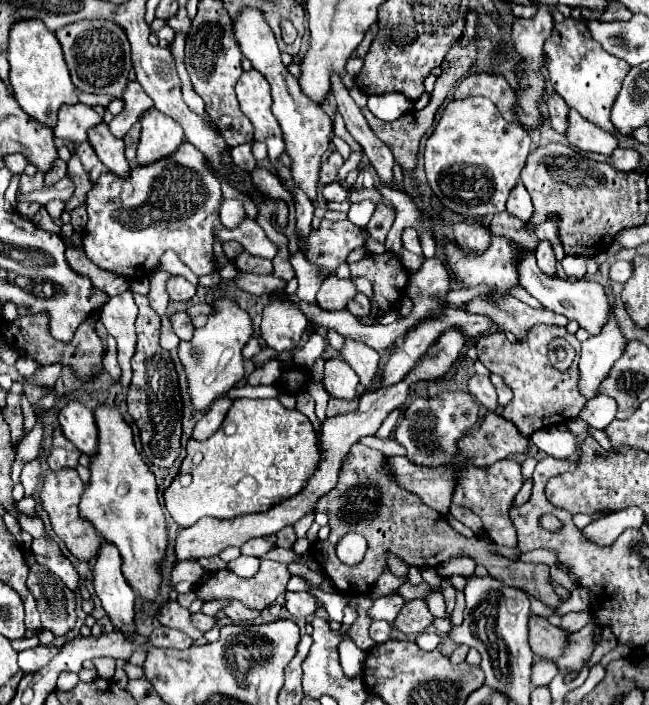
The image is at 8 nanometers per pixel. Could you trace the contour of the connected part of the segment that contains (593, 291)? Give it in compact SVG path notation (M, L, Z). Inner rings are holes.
M526 252L524 258L520 260L518 276L520 276L522 288L528 290L534 298L538 298L544 308L548 308L552 312L558 312L558 314L566 316L568 320L576 320L580 324L580 328L584 328L590 336L600 334L602 328L604 328L604 322L608 322L608 316L612 314L612 308L610 308L610 302L606 298L606 290L604 290L602 284L598 284L594 280L568 282L568 280L562 280L562 278L548 278L536 266L536 258L534 258L532 252Z

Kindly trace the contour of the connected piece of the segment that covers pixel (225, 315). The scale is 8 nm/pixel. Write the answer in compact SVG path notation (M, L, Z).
M232 300L214 302L214 314L208 316L204 328L196 328L194 338L180 342L180 362L188 374L190 396L196 408L208 408L212 400L228 394L230 388L238 384L244 376L242 366L242 348L252 338L252 320L248 312L240 310Z

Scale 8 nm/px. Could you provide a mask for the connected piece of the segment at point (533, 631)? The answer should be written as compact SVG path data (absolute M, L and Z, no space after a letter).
M532 614L528 620L528 628L530 628L530 648L536 656L556 660L562 654L564 646L568 644L568 636L542 616Z

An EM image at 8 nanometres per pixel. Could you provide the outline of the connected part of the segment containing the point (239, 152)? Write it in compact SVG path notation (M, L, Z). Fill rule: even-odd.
M246 142L246 144L240 144L240 146L236 146L236 148L230 150L232 160L234 160L240 168L244 168L246 172L252 172L252 170L256 168L256 160L254 160L250 148L252 148L252 142Z

